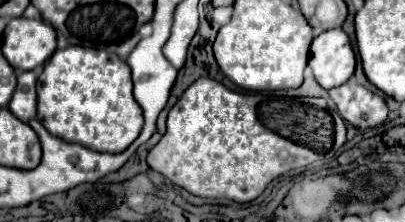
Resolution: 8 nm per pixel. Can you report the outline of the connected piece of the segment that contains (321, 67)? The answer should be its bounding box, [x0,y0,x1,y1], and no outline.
[308,28,356,90]

